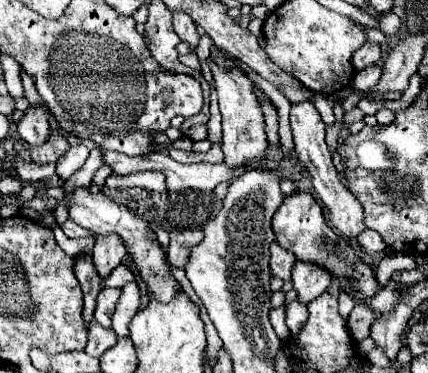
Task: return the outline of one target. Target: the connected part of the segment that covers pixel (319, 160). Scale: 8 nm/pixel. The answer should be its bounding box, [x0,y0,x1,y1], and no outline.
[291,102,363,238]

